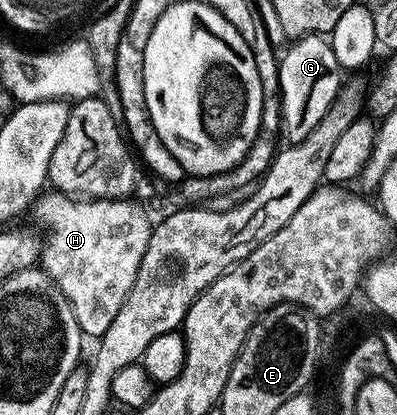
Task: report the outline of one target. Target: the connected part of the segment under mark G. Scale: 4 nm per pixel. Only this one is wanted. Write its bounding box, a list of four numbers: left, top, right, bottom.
[278,34,342,143]

